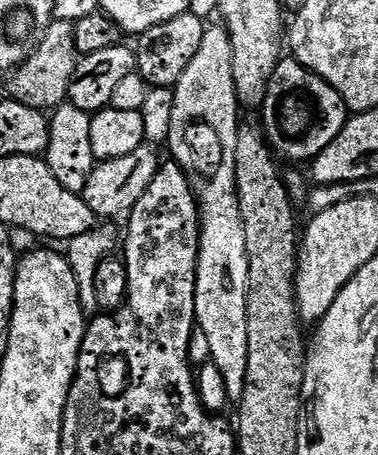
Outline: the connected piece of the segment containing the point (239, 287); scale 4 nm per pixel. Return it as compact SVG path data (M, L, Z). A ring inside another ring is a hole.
M222 26L208 27L205 38L201 38L201 46L193 62L185 69L185 74L177 81L173 89L175 97L171 100L171 121L167 124L167 144L171 147L170 159L181 166L191 183L191 189L195 192L195 200L199 203L199 257L195 267L195 323L203 330L209 342L210 363L221 370L221 378L225 378L225 390L228 401L237 402L242 398L245 390L245 374L247 373L247 354L249 352L249 322L247 321L247 295L249 294L249 254L245 250L245 226L241 222L241 206L239 205L239 194L235 190L235 159L237 158L237 134L241 123L241 109L237 90L233 86L233 46L229 42L227 29Z

